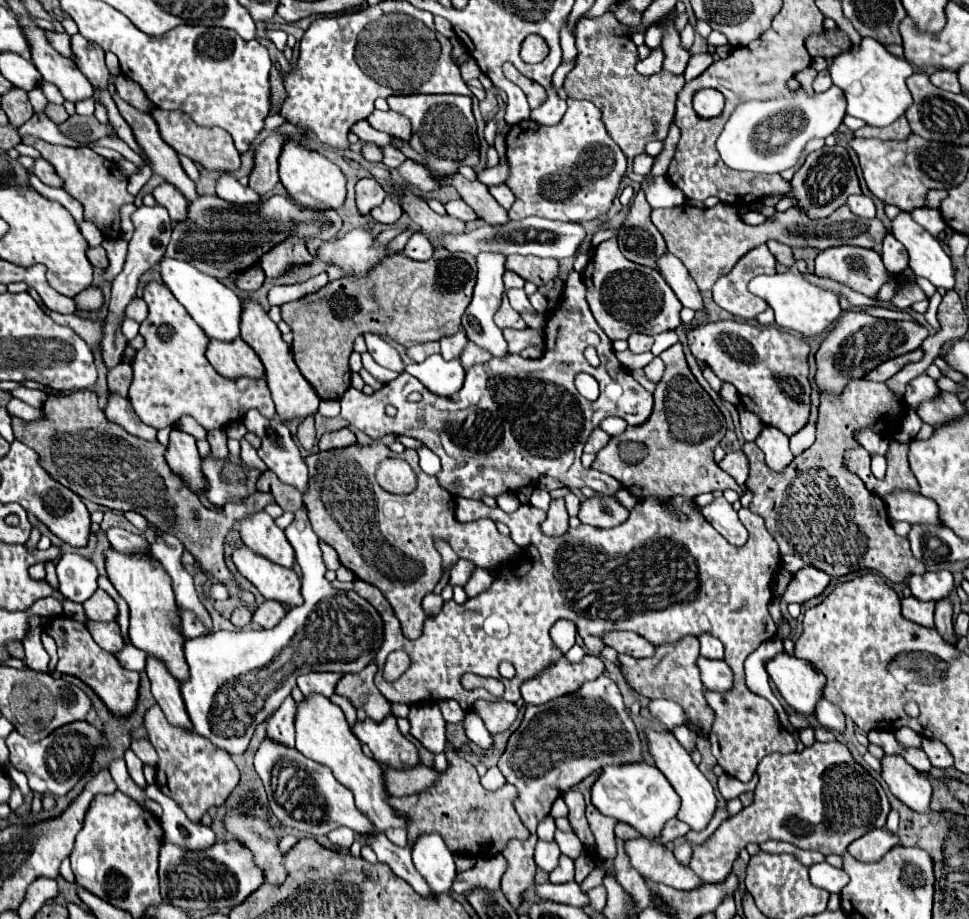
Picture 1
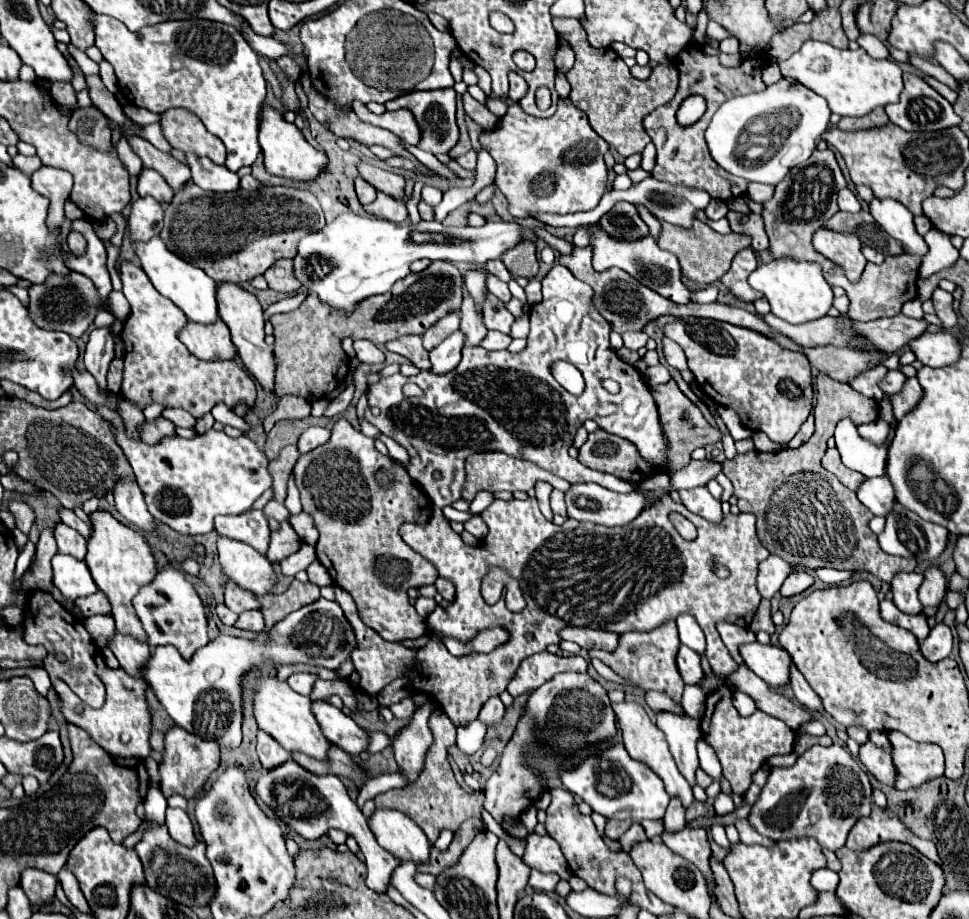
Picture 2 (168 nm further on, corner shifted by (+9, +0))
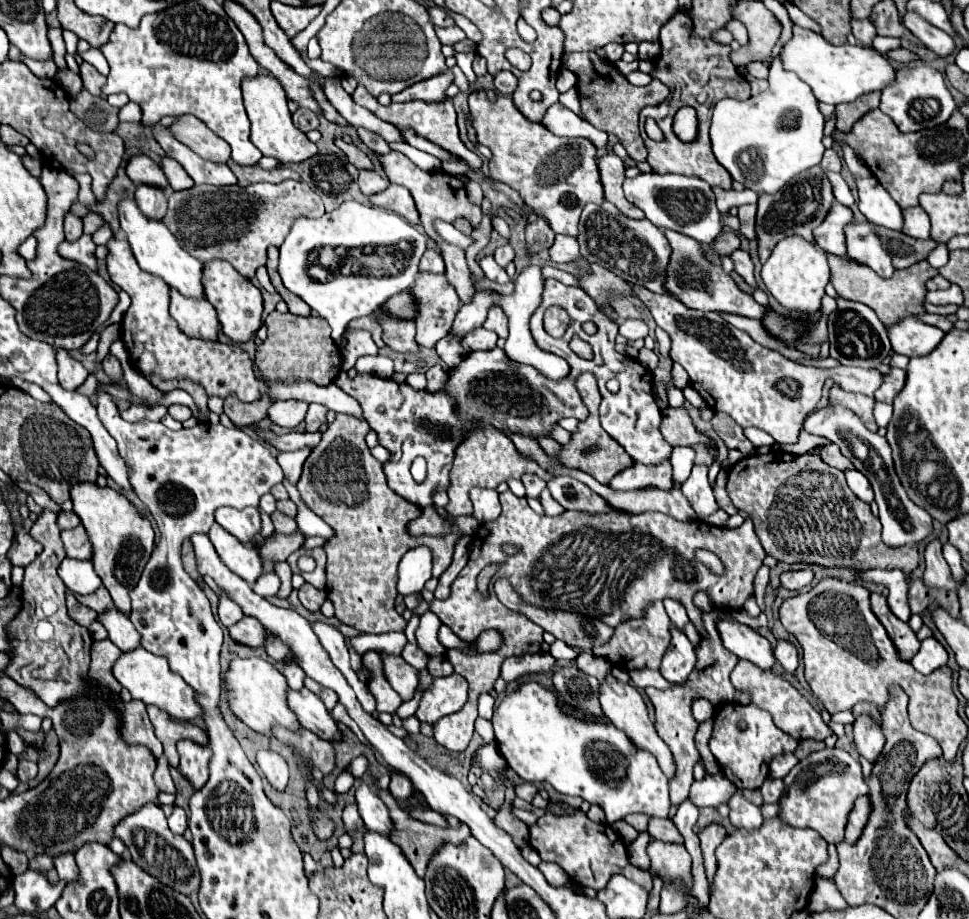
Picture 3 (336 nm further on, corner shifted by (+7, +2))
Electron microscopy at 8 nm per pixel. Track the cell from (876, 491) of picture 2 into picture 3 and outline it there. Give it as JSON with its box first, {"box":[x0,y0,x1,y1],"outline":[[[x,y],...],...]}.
{"box":[845,470,875,504],"outline":[[[847,470],[845,472],[845,478],[847,478],[847,484],[849,488],[855,492],[855,496],[867,504],[873,504],[875,500],[875,494],[873,494],[873,488],[869,484],[869,480],[859,472],[859,470]]]}

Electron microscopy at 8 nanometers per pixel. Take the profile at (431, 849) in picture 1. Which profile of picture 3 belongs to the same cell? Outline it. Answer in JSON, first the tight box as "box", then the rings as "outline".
{"box":[357,784,395,836],"outline":[[[361,784],[357,788],[357,806],[359,806],[359,814],[367,826],[367,830],[379,832],[383,836],[391,836],[395,832],[395,824],[389,816],[389,808],[383,804],[383,800],[375,794],[375,790],[371,790],[367,784]]]}

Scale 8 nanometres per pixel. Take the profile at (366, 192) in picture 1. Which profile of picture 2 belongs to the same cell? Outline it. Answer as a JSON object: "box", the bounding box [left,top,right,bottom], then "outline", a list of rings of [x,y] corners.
{"box":[355,178,377,206],"outline":[[[357,178],[357,180],[355,180],[355,190],[357,190],[359,202],[361,202],[363,206],[369,204],[369,202],[373,202],[375,196],[377,196],[377,190],[375,190],[371,184],[367,184],[363,178]]]}

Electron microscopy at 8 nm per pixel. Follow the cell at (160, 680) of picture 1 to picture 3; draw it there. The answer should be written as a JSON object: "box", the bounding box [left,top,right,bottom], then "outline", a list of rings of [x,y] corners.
{"box":[99,606,141,652],"outline":[[[111,606],[105,614],[99,614],[99,620],[107,628],[109,640],[121,652],[129,652],[129,650],[141,646],[141,634],[135,630],[135,626],[131,624],[129,616],[121,614],[115,606]]]}

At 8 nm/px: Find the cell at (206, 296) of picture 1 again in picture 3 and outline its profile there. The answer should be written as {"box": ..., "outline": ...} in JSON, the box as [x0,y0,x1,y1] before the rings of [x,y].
{"box":[119,200,205,298],"outline":[[[121,200],[119,204],[119,220],[121,228],[127,234],[127,240],[131,244],[131,250],[141,266],[141,270],[161,278],[167,286],[179,290],[187,298],[203,298],[205,288],[203,288],[203,264],[197,262],[197,258],[189,256],[179,242],[173,238],[173,234],[167,230],[163,222],[153,222],[141,214],[137,208],[135,200]]]}

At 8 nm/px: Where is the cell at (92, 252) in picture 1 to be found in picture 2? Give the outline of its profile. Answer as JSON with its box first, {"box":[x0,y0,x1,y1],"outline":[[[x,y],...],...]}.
{"box":[67,230,87,254],"outline":[[[71,230],[69,236],[67,236],[67,246],[69,246],[69,250],[71,250],[73,254],[83,254],[87,242],[85,242],[85,238],[83,238],[79,232]]]}

